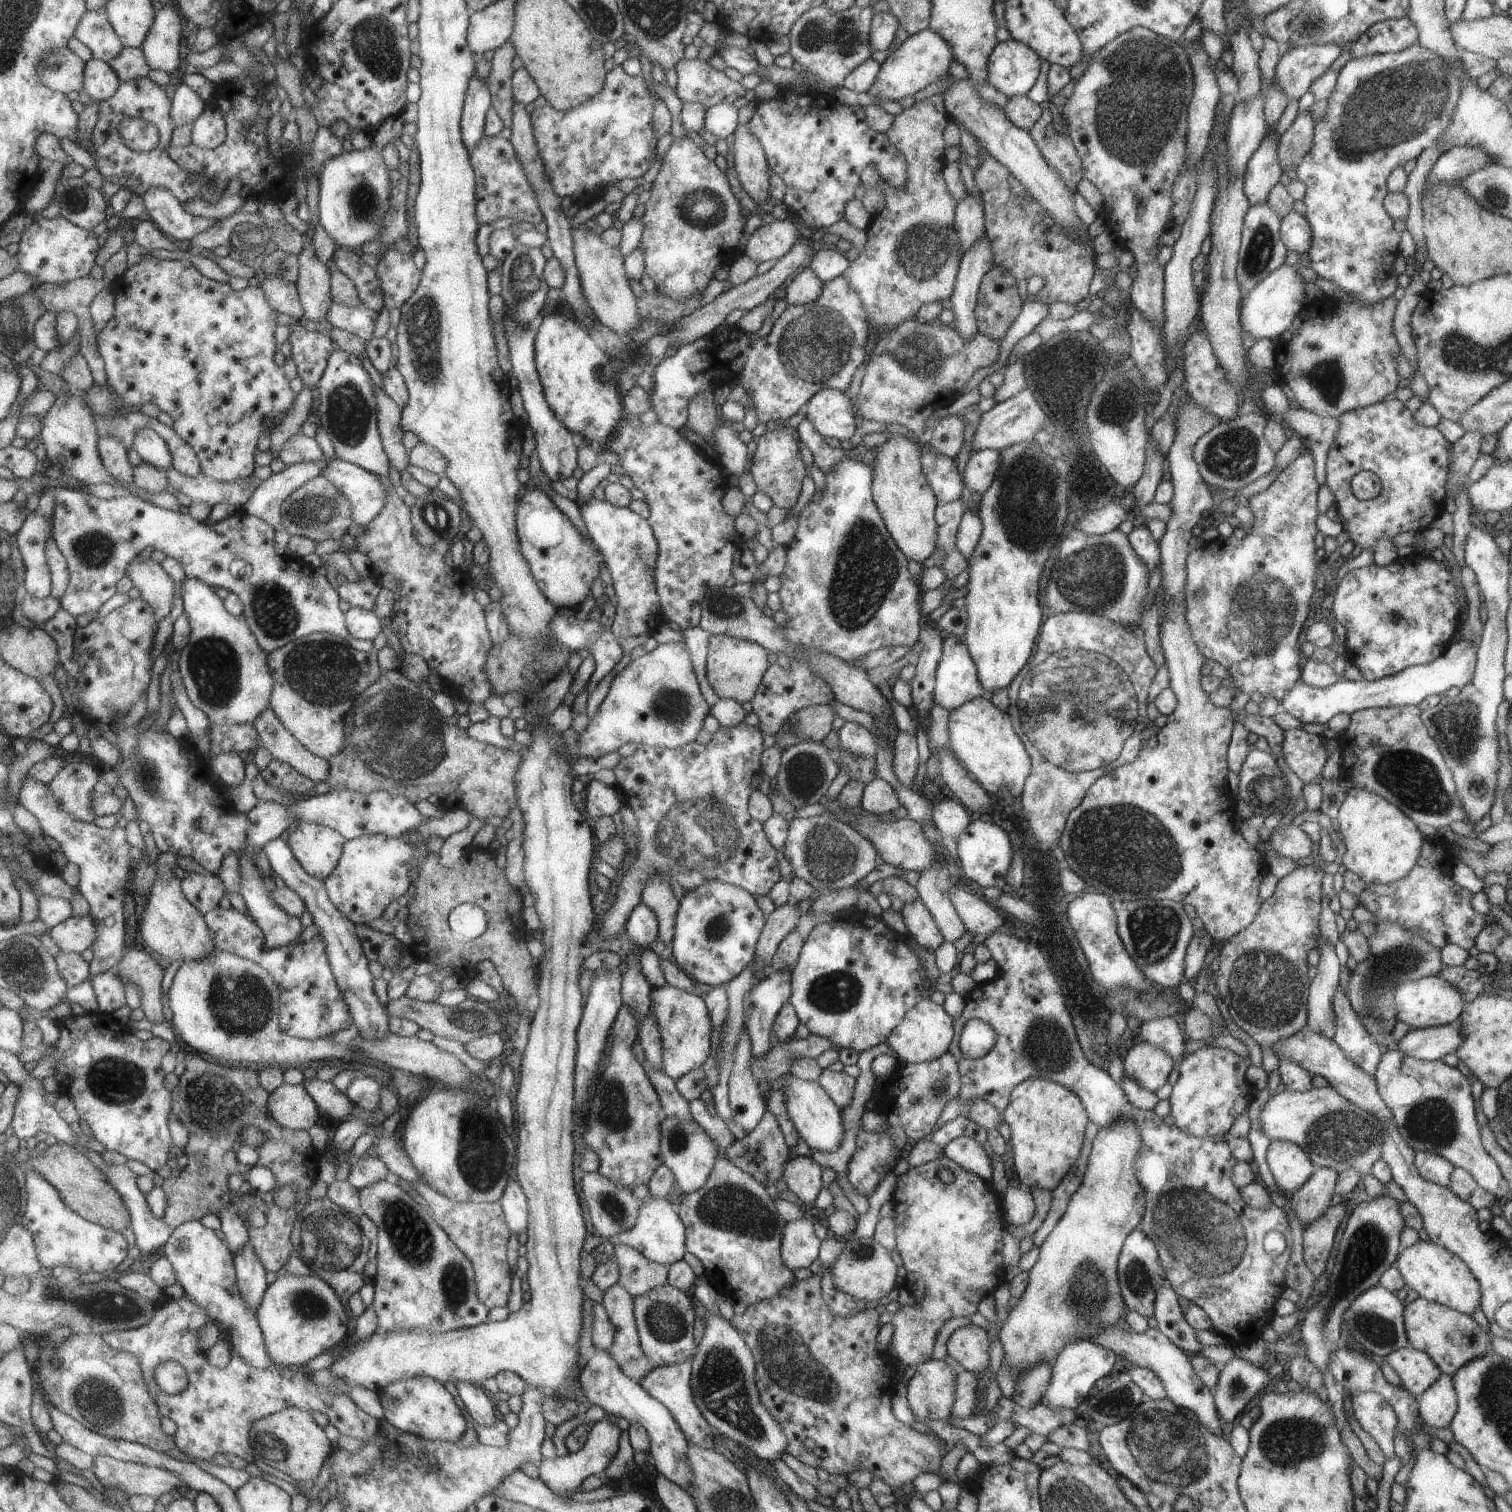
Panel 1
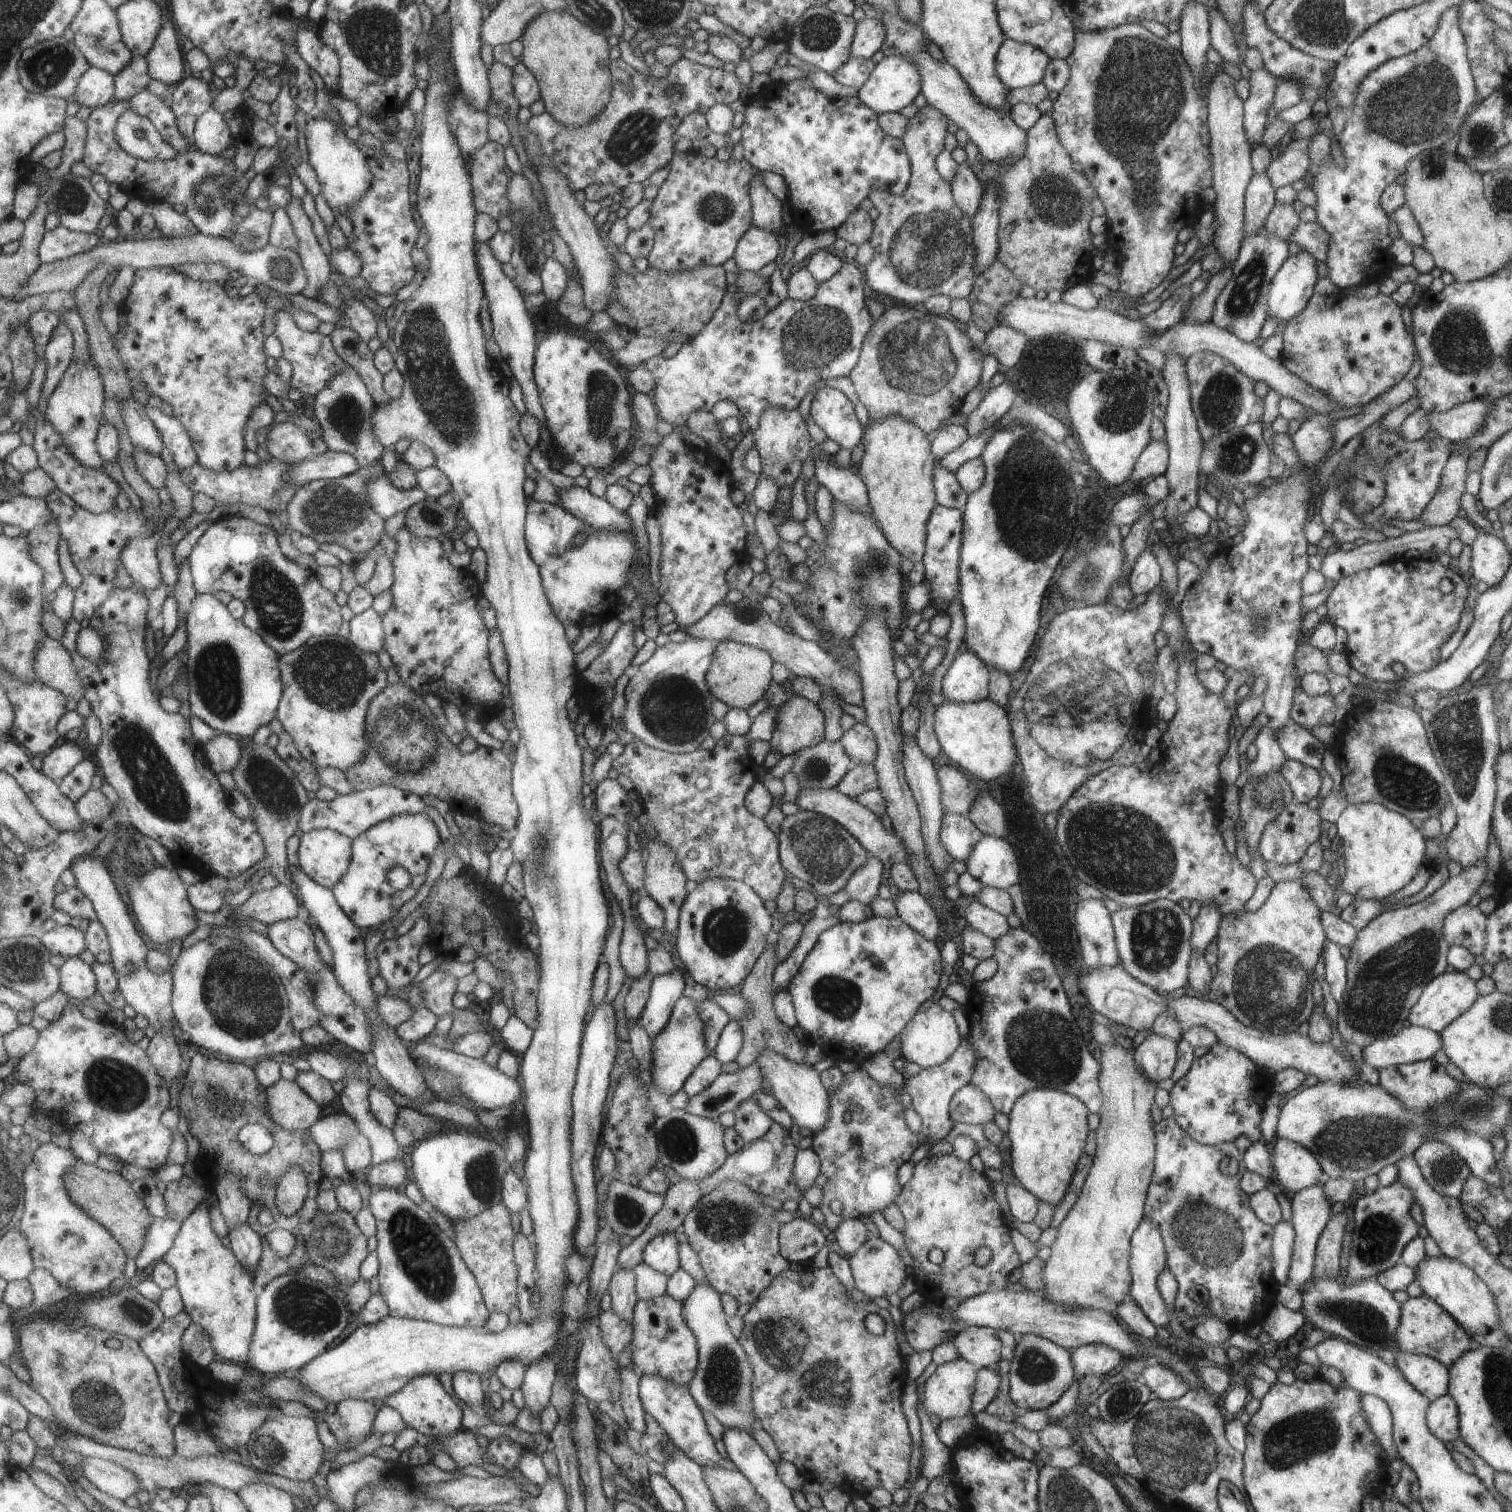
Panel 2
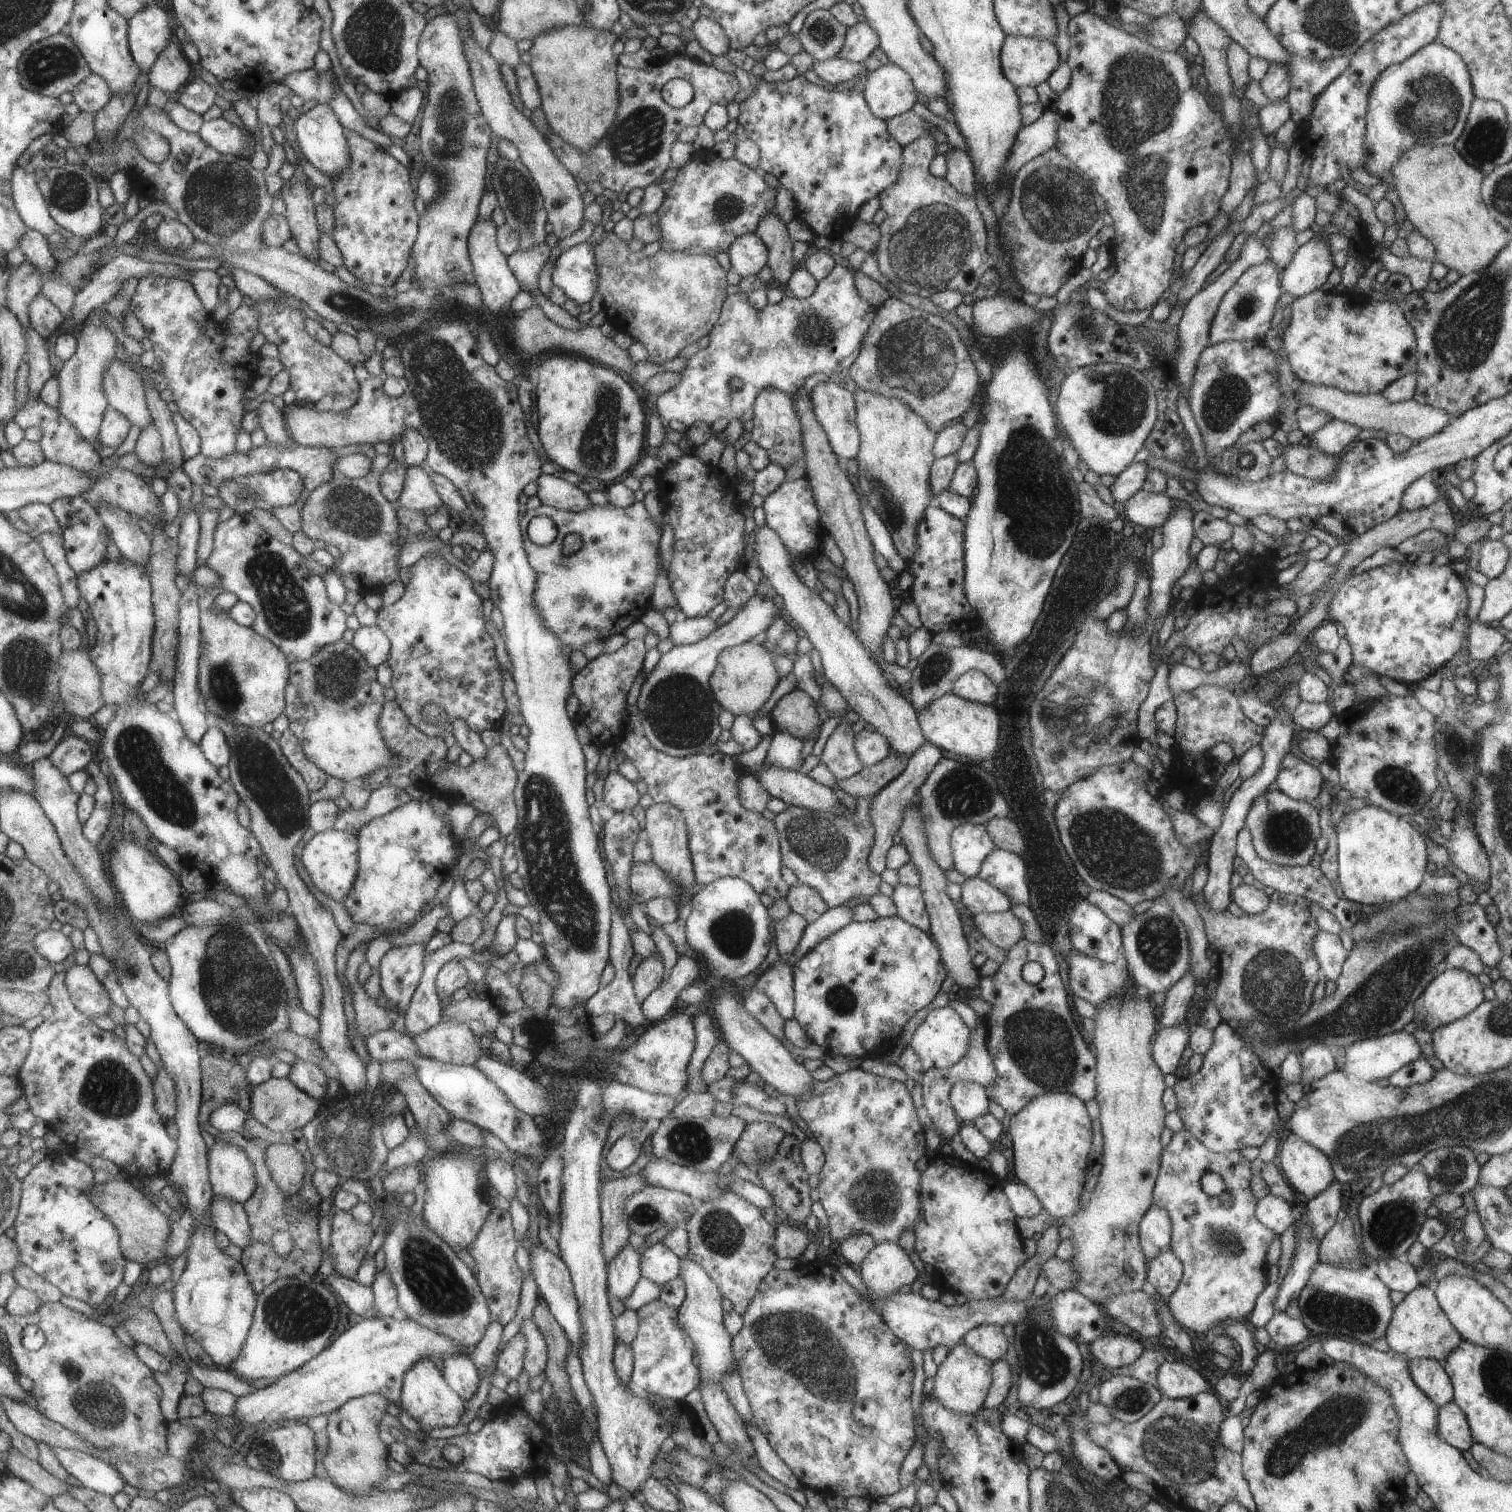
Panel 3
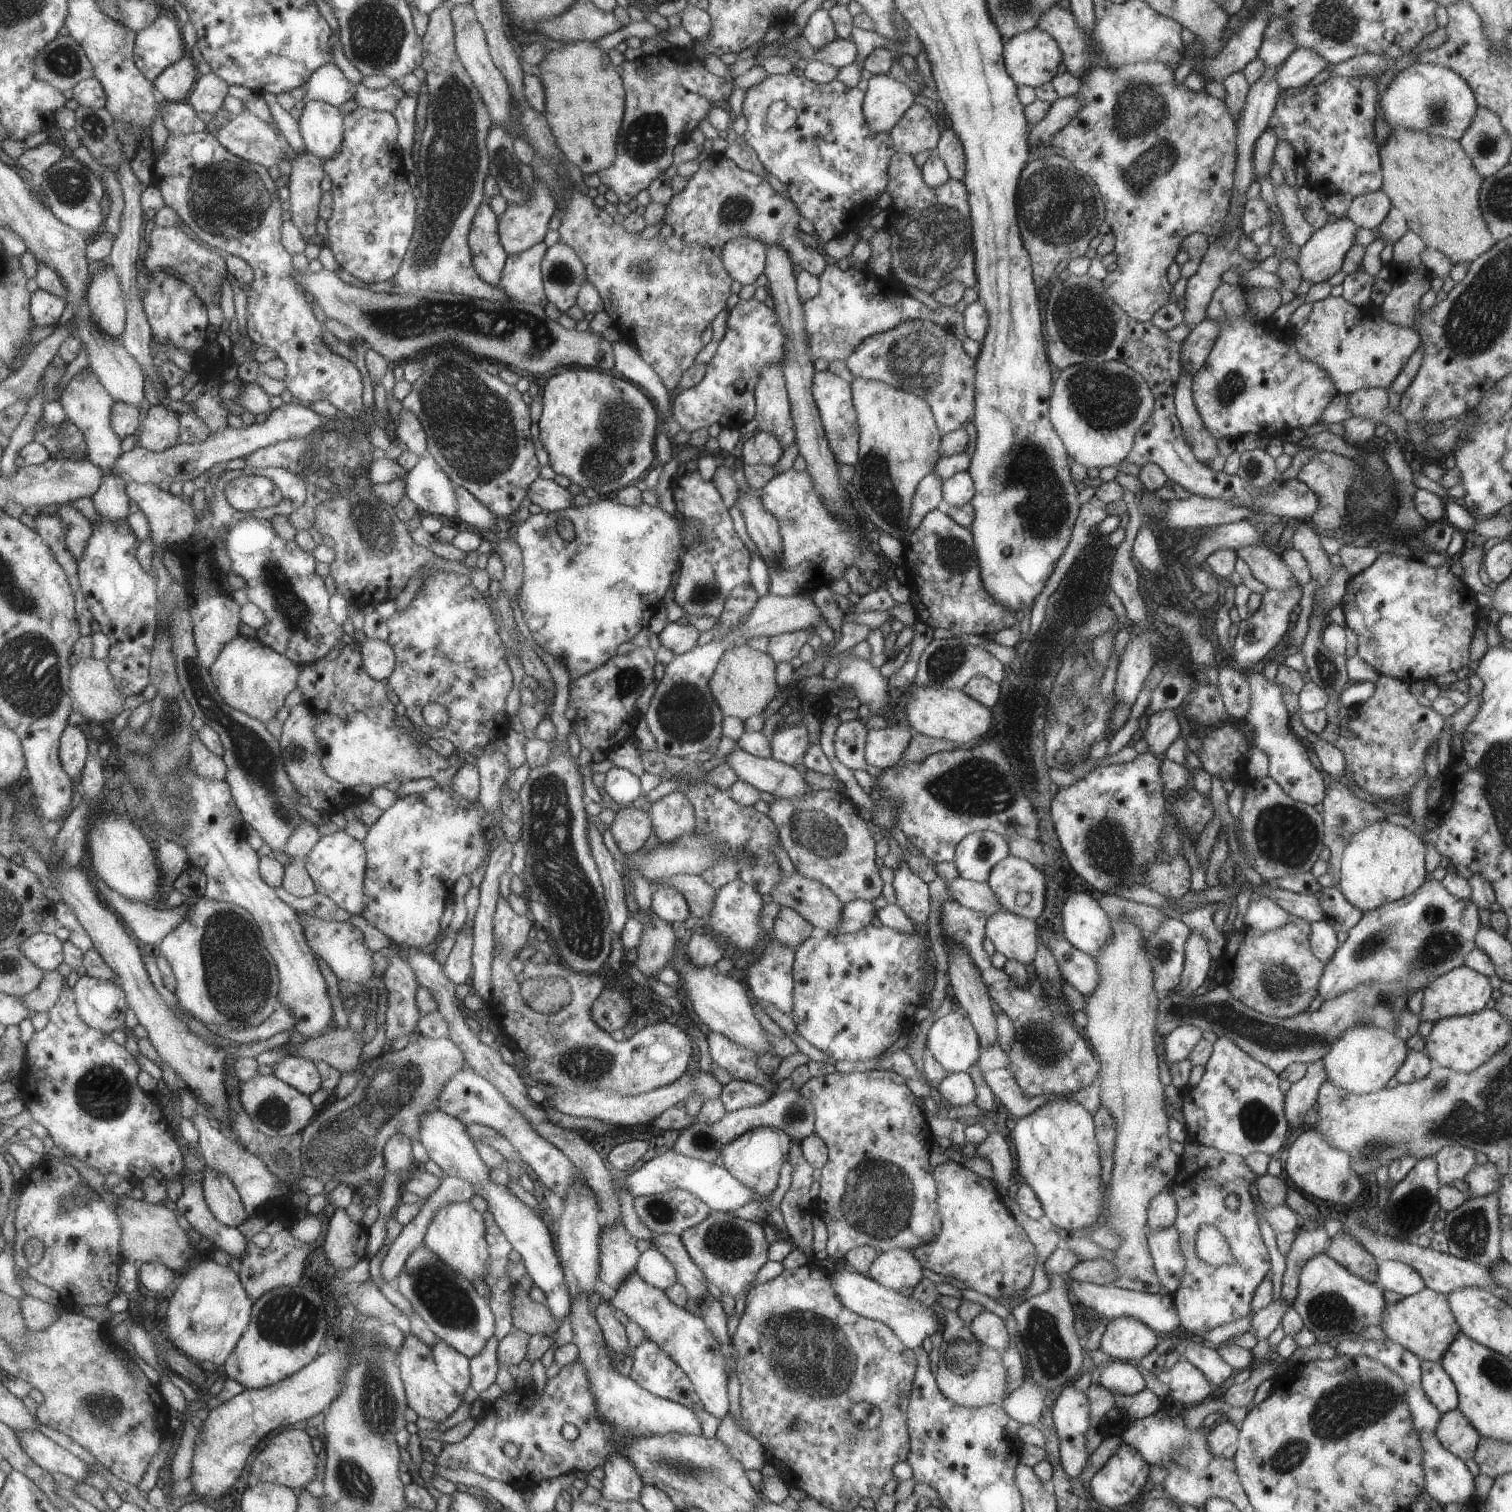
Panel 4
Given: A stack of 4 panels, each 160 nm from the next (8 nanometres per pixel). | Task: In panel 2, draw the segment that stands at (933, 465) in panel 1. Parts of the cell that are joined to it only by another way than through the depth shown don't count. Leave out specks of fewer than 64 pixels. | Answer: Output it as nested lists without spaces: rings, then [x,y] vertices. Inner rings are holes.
[[[935,466],[932,481],[937,505],[953,510],[964,509],[968,494],[959,486],[954,473]]]

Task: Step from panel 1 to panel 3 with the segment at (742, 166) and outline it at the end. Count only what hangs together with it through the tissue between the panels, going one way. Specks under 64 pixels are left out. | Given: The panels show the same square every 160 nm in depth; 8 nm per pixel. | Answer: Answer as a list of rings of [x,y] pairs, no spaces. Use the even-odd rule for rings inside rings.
[[[772,211],[760,218],[756,228],[756,233],[767,248],[766,265],[771,269],[771,284],[783,289],[796,268],[791,259],[792,242],[785,226]]]

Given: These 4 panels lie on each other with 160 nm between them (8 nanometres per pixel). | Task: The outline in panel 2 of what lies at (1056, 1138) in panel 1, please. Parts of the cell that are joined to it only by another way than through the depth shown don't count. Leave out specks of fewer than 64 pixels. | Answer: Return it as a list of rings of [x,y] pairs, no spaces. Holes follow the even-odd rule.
[[[1029,1089],[1008,1112],[1012,1172],[1038,1201],[1056,1207],[1064,1197],[1086,1143],[1087,1107],[1075,1096],[1055,1089]]]

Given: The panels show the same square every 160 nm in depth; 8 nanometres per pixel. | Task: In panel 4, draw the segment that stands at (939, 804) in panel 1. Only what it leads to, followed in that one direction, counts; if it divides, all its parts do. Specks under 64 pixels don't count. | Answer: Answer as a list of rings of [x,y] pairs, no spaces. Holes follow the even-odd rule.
[[[975,831],[955,845],[953,862],[961,878],[986,883],[991,869],[1009,854],[1004,837],[993,831]]]

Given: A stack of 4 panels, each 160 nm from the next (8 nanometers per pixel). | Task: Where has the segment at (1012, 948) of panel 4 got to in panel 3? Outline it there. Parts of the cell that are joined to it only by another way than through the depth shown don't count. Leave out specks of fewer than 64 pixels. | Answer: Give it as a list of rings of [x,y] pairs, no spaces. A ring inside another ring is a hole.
[[[1010,910],[995,914],[979,913],[971,919],[975,929],[1004,951],[1024,938],[1023,925]]]

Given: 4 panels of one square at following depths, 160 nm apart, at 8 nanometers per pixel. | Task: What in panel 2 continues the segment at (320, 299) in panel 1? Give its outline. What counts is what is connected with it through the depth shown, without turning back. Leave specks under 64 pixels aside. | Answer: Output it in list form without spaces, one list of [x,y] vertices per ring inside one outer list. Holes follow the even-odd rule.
[[[291,196],[291,200],[285,208],[297,233],[298,245],[296,251],[300,255],[304,273],[308,278],[308,284],[305,285],[301,294],[308,299],[315,298],[316,294],[331,282],[329,280],[331,268],[327,262],[328,258],[319,247],[319,242],[317,242],[317,238],[315,238],[311,229],[311,222],[301,207],[301,201]]]

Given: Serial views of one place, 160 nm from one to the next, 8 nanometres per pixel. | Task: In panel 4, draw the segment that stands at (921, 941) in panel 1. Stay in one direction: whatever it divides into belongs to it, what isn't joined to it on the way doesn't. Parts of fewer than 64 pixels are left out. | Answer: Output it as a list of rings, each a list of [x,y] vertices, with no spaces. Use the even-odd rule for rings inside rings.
[[[901,860],[892,870],[892,887],[896,896],[896,905],[915,924],[926,924],[929,914],[929,891],[923,882],[910,868],[908,862]]]

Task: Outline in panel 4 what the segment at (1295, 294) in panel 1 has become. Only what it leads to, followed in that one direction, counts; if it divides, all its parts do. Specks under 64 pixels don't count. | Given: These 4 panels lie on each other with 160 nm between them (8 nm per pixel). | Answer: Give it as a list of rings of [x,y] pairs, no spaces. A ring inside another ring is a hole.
[[[1346,217],[1324,223],[1300,248],[1296,263],[1302,279],[1313,284],[1329,280],[1342,268],[1344,254],[1355,245],[1358,226]]]

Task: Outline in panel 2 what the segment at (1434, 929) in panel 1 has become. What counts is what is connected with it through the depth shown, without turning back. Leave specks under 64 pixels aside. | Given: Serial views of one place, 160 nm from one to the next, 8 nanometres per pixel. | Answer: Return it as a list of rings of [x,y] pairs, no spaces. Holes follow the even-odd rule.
[[[1468,902],[1449,911],[1442,922],[1444,939],[1450,945],[1466,948],[1473,956],[1482,955],[1487,917]]]

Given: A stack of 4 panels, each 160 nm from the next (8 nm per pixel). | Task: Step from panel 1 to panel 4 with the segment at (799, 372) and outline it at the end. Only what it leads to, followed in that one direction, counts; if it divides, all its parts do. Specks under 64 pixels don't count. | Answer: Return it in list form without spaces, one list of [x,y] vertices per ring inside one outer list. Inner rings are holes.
[[[835,264],[825,265],[817,278],[819,281],[818,293],[813,298],[804,300],[802,305],[808,351],[812,362],[817,358],[822,358],[828,362],[832,360],[844,361],[866,336],[891,330],[908,320],[929,321],[936,324],[954,334],[961,343],[967,337],[964,331],[963,315],[957,312],[954,307],[943,305],[938,309],[930,310],[923,302],[911,297],[905,288],[893,279],[879,280],[867,270],[859,270],[850,266],[845,271],[839,270]],[[739,299],[727,311],[726,328],[718,342],[715,354],[706,363],[706,371],[695,386],[674,393],[670,418],[679,424],[681,430],[693,432],[707,429],[712,424],[719,426],[738,426],[754,418],[756,404],[754,388],[761,367],[771,363],[782,363],[784,353],[784,334],[775,311],[765,303]],[[741,378],[743,390],[735,390],[733,382]]]

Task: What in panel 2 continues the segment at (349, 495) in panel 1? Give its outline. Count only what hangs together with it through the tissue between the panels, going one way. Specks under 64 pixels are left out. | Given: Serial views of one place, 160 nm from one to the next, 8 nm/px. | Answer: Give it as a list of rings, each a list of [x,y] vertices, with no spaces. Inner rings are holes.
[[[385,475],[368,481],[366,491],[372,509],[384,520],[427,498],[419,485],[407,490],[396,489]]]

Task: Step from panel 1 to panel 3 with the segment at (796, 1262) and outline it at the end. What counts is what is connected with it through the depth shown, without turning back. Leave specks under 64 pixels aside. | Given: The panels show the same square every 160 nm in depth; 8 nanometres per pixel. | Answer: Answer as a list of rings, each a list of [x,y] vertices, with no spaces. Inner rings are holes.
[[[785,1221],[774,1229],[777,1234],[773,1250],[777,1258],[797,1258],[806,1249],[807,1230],[804,1227],[793,1226]]]

